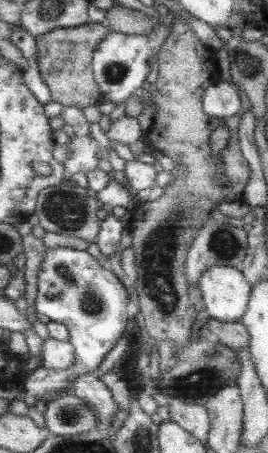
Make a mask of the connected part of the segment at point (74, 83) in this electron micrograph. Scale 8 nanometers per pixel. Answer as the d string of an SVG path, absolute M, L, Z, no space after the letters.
M93 22L78 26L57 28L37 39L37 64L35 71L45 79L53 95L53 101L64 107L80 109L99 104L102 91L94 77L95 49L110 34L104 24Z

